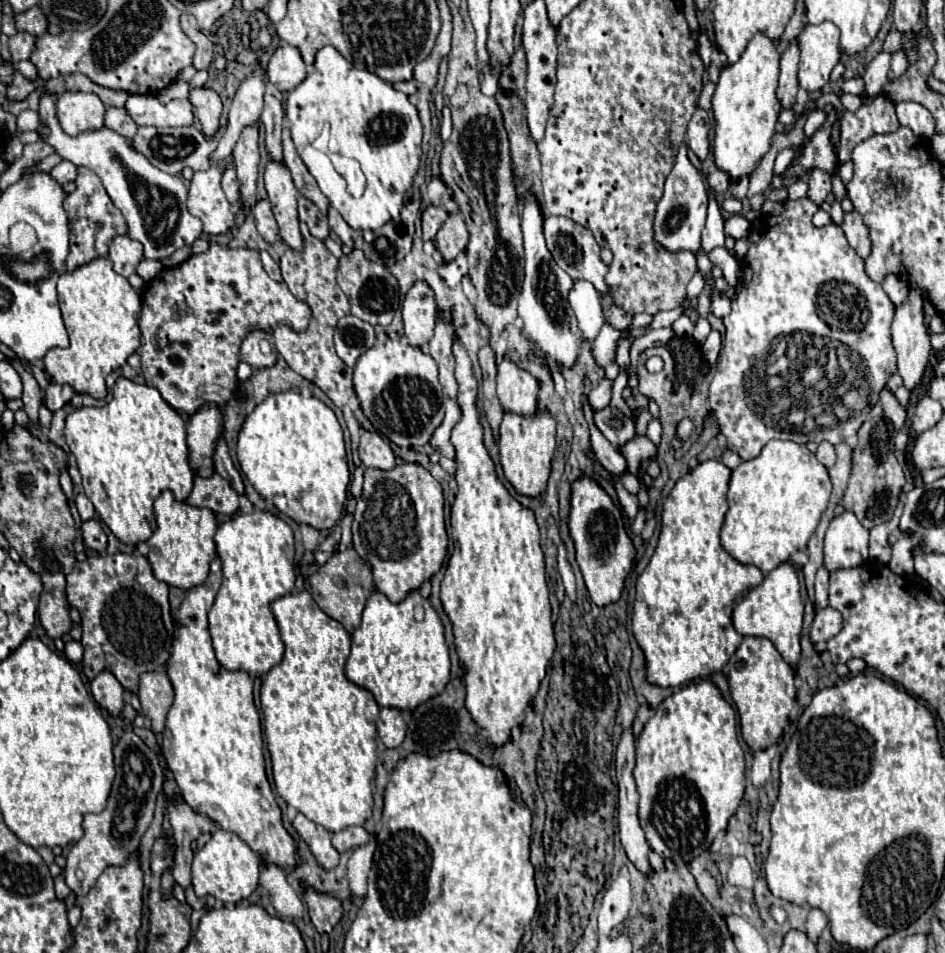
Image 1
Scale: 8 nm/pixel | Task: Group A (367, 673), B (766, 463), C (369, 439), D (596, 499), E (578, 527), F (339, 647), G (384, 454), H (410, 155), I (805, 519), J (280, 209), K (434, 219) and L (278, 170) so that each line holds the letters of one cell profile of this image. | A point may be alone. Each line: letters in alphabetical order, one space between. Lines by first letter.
A
B I
C G
D E
F
H
J L
K

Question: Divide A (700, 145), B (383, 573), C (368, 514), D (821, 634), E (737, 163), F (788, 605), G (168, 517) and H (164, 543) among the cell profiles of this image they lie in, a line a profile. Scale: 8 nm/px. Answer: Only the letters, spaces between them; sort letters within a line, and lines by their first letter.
A
B C
D
E
F
G H

